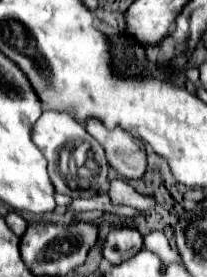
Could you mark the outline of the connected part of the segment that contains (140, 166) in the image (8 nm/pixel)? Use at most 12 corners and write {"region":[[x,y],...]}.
{"region":[[77,119],[127,179],[145,173],[145,149],[121,127]]}

